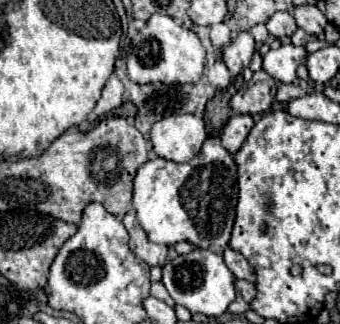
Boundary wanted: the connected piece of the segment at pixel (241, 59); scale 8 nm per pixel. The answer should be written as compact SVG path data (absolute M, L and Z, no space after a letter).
M238 33L236 39L228 47L224 47L224 51L222 51L224 63L230 69L230 73L232 75L242 73L242 69L248 67L254 51L256 51L254 37L250 33Z

